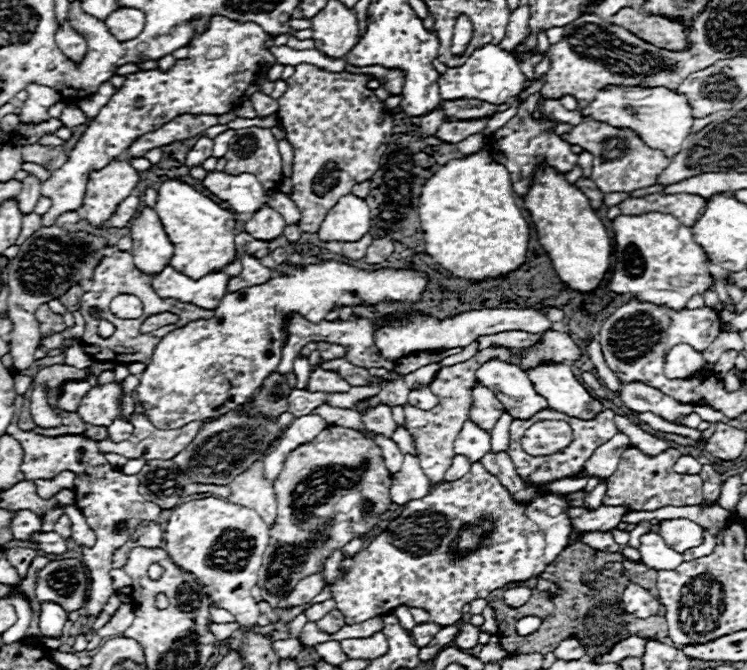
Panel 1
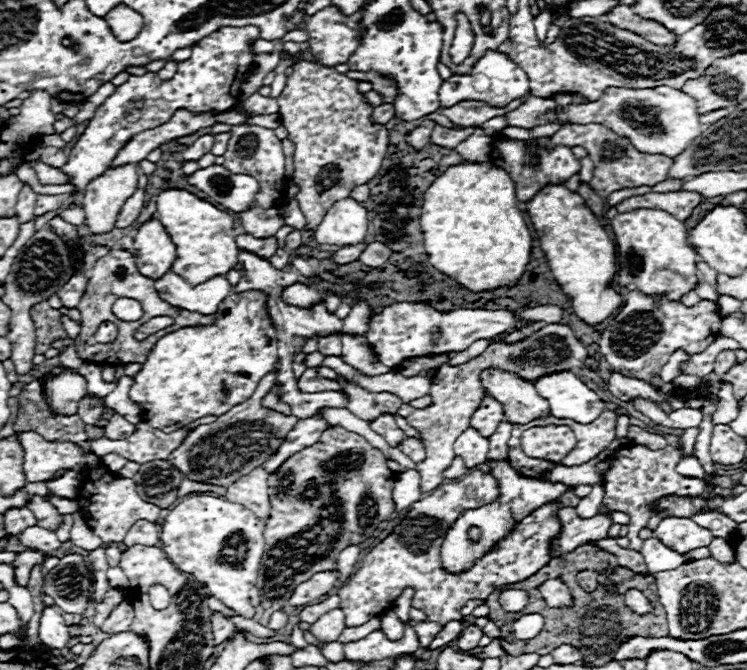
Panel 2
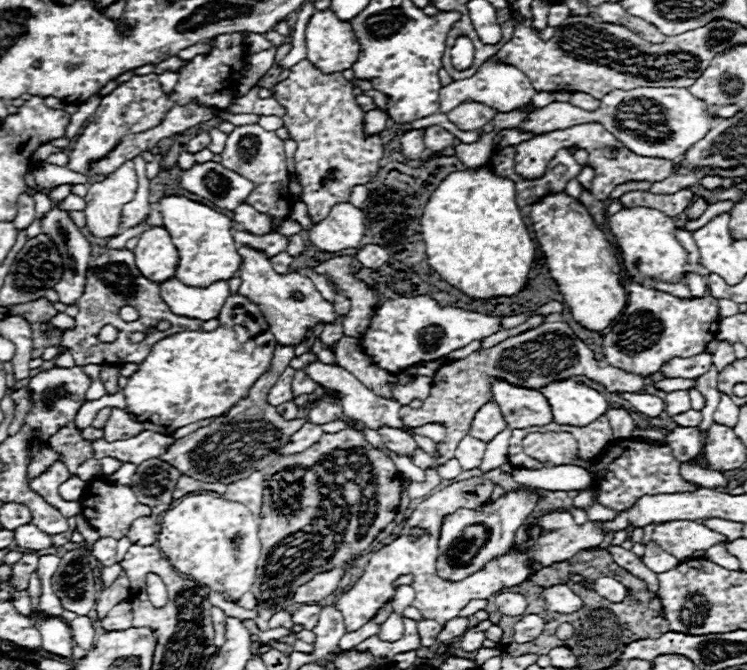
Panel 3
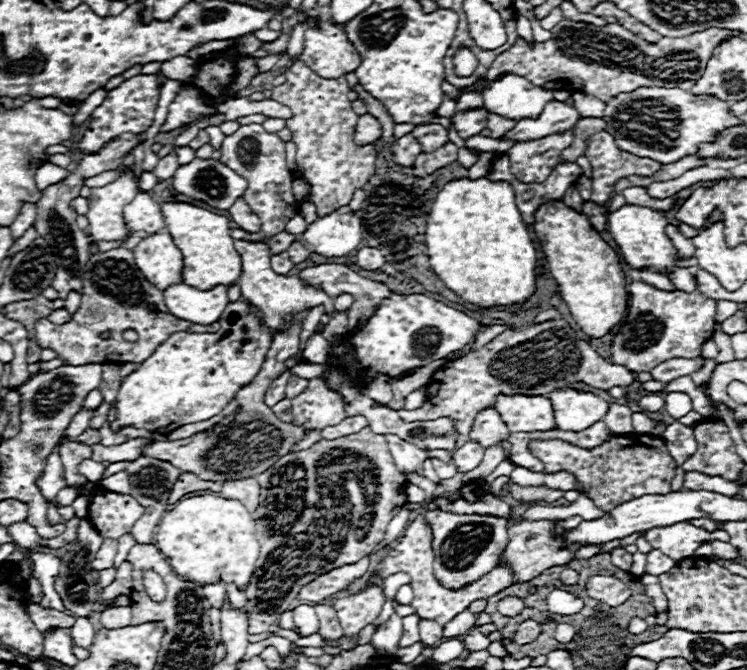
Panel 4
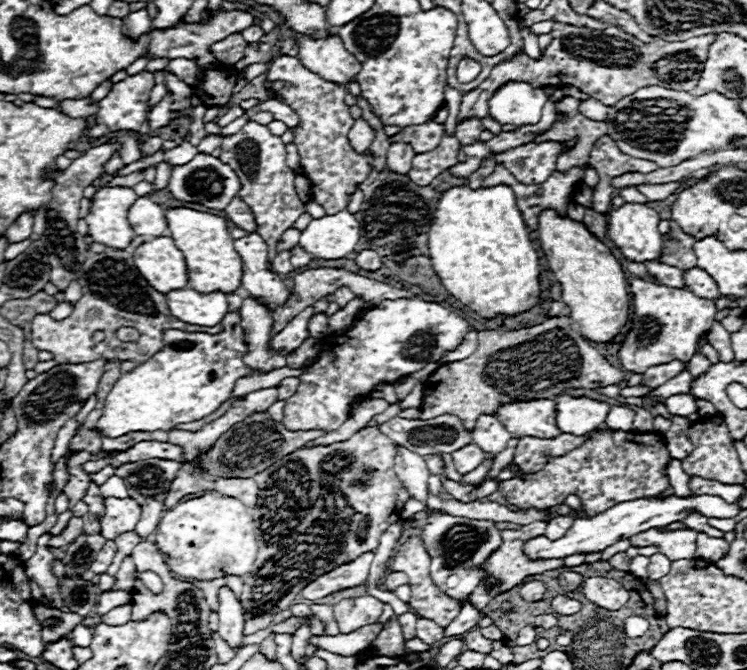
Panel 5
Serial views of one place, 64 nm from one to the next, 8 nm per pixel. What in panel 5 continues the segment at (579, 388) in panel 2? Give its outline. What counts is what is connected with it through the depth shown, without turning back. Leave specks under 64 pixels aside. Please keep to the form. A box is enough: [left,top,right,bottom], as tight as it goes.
[556,396,610,436]

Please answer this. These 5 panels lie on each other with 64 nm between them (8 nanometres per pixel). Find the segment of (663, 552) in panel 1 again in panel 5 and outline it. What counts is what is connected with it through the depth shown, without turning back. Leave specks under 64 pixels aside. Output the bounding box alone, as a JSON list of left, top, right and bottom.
[648,554,670,580]

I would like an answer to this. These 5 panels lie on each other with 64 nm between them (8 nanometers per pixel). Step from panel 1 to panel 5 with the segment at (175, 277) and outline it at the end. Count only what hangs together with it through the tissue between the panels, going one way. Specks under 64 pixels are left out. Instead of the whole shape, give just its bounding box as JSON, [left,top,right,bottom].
[166,288,228,328]

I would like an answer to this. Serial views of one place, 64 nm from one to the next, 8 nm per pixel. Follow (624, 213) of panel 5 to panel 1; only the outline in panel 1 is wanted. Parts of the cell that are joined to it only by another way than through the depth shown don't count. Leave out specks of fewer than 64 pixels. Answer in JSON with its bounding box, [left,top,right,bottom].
[606,212,712,308]

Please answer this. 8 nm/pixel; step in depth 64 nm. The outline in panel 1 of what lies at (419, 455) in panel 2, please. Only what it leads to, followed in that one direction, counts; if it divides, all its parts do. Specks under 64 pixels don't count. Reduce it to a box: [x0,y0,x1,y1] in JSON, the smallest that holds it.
[392,426,418,456]

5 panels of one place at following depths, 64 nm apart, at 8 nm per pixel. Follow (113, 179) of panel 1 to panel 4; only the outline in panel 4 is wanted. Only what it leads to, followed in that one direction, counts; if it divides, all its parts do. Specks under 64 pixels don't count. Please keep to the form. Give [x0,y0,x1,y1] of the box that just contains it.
[86,151,138,242]

